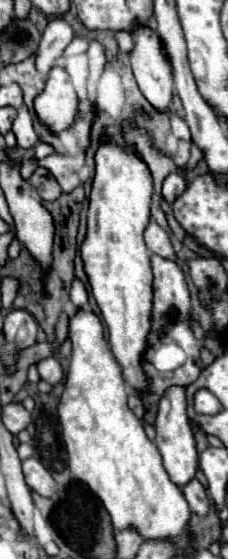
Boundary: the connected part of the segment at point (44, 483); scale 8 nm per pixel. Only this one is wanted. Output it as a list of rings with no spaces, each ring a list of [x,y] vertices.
[[[28,458],[22,462],[22,468],[24,468],[24,478],[26,478],[26,484],[38,492],[40,496],[44,498],[50,498],[52,494],[58,492],[58,484],[54,482],[54,478],[50,476],[50,472],[42,466],[42,462],[38,462],[36,458]]]

